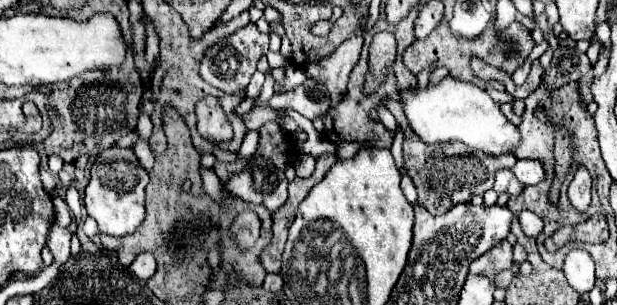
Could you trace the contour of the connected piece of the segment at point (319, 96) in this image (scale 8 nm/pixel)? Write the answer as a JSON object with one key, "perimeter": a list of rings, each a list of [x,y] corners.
{"perimeter":[[[308,80],[304,86],[298,86],[292,92],[274,94],[268,100],[268,106],[274,110],[286,110],[292,108],[306,116],[308,120],[314,120],[328,112],[330,108],[330,94],[324,84],[318,84],[314,80]]]}

